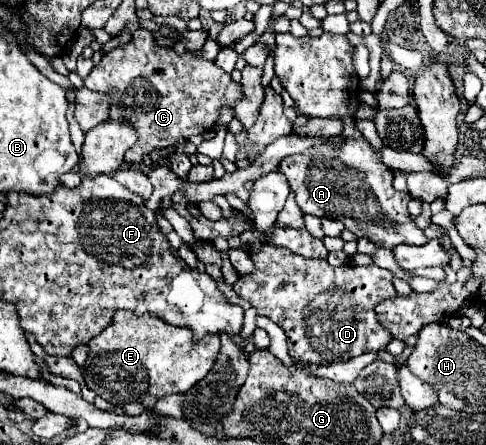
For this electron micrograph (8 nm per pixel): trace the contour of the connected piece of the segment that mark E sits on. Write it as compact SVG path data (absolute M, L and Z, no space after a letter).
M116 311L112 323L88 347L88 361L84 365L86 385L104 401L124 407L126 403L142 403L144 395L160 399L170 393L186 393L216 363L220 339L204 337L194 343L190 329L168 325L152 315L138 317L128 311Z

